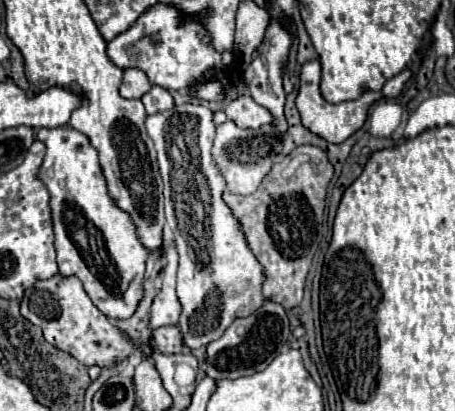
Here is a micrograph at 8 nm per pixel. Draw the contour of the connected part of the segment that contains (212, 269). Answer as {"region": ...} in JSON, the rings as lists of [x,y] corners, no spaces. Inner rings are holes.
{"region":[[[185,103],[171,111],[149,115],[145,121],[157,149],[165,185],[167,223],[179,251],[177,297],[183,305],[179,327],[189,349],[199,349],[219,339],[237,317],[249,317],[265,301],[261,293],[265,269],[249,249],[239,219],[223,201],[225,179],[211,155],[215,139],[211,115],[203,105]]]}

